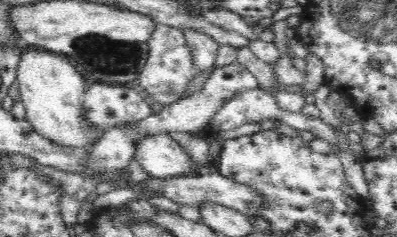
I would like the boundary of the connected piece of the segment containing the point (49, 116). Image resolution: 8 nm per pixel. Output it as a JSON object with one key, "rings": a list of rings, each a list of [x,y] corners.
{"rings":[[[25,49],[17,67],[17,81],[26,110],[25,119],[35,131],[54,143],[74,149],[89,149],[97,143],[100,137],[96,137],[82,111],[87,83],[65,55],[55,55],[45,49]]]}

